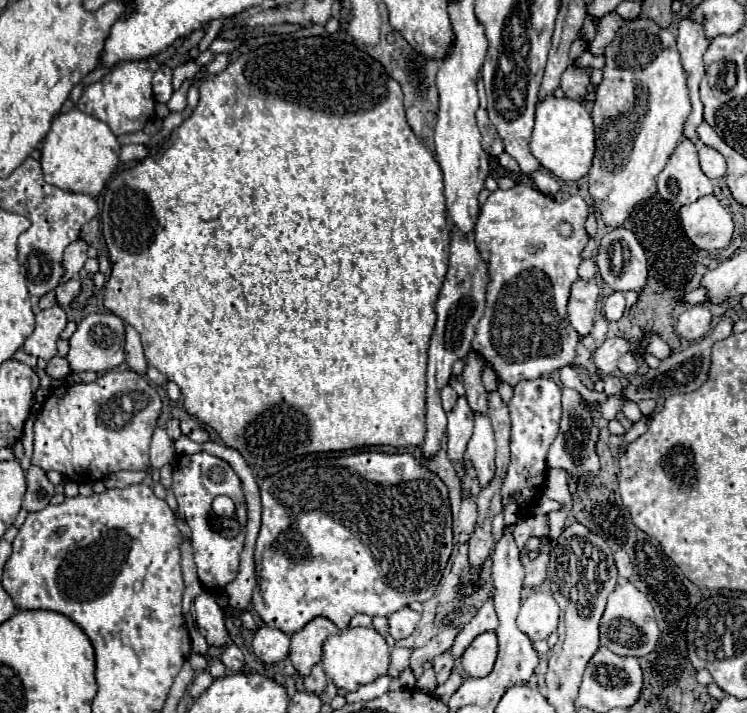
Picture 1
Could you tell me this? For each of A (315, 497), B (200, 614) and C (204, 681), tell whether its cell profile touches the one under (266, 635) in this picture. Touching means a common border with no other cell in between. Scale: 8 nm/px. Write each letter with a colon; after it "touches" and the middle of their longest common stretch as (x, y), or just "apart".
A: touches (275, 629)
B: apart
C: apart

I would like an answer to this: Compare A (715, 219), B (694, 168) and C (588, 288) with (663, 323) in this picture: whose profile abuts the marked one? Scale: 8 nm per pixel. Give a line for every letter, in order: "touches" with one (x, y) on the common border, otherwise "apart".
A: touches (685, 231)
B: touches (667, 201)
C: apart

